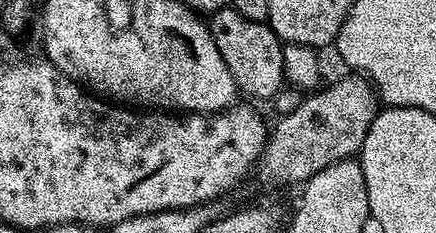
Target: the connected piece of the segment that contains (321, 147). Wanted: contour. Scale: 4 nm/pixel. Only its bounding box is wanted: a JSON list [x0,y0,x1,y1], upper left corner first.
[255,76,379,187]

